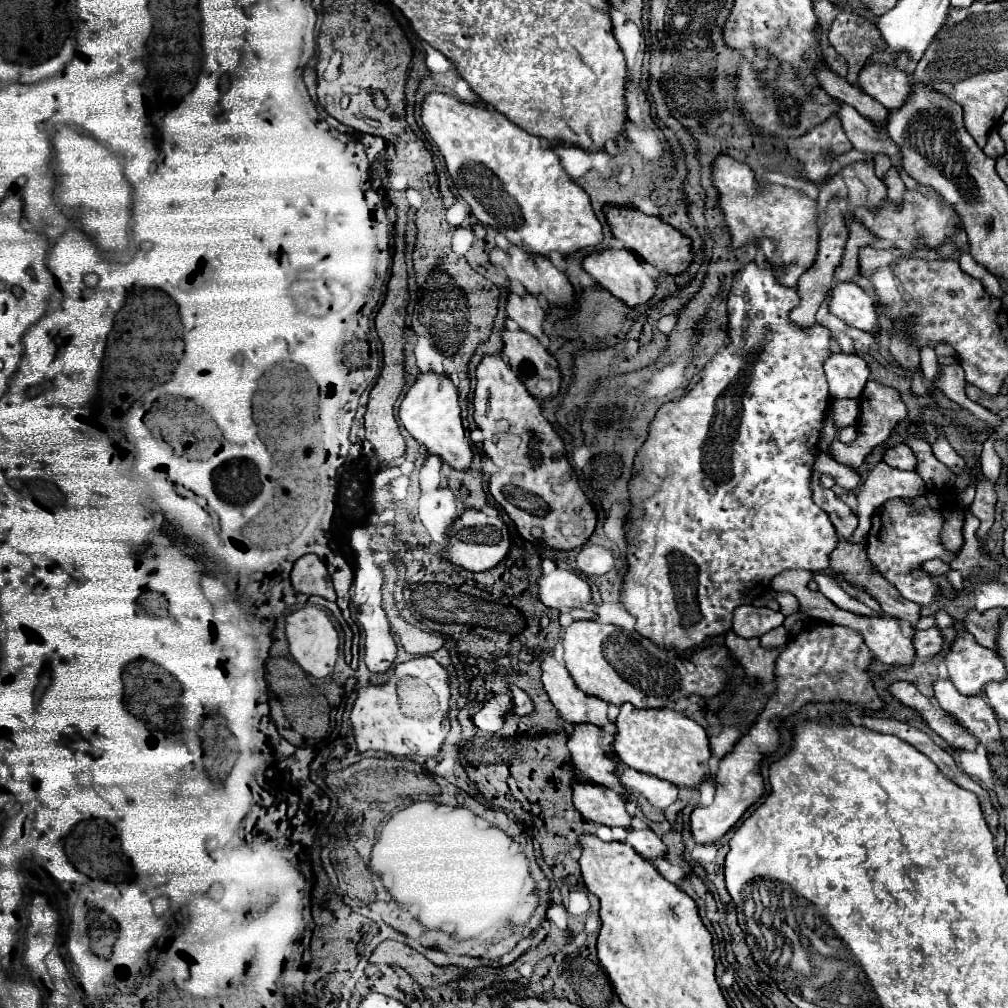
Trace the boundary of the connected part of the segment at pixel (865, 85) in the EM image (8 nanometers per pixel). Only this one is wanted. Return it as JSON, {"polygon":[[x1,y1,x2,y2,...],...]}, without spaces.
{"polygon":[[875,50,869,56,869,60,865,62,865,66,859,72,859,84,871,98,881,102,889,110,899,108,909,94,909,76,897,69,896,61,885,50]]}

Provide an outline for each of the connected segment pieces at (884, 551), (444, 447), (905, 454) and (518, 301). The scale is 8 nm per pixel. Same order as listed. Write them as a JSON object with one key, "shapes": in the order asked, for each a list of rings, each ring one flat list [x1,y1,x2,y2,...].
{"shapes":[[[887,500,875,514,873,514,873,526,867,536,867,556,871,564,891,582,895,588,905,596,907,600,915,600,917,604,931,604,937,598,937,586,931,578,913,580,907,576,911,568,919,568,921,562,931,558,941,558,943,562,949,562,955,554,945,550,939,540,941,532,941,512,939,510,925,510,923,514,913,514,913,506,905,506,903,500]],[[419,372,415,378,415,384,409,388,405,394,401,408,399,408,399,418,407,432,423,444,431,454,437,454,443,458,447,464,451,464,457,470,469,468,473,454,469,448,469,442,465,438,463,422,461,422,461,408,457,402,457,388,451,380,447,380,447,374,437,374,437,372]],[[899,444,893,450,889,450,885,454,885,462,893,468,899,468,899,470,913,470,915,468,915,456,911,454,911,450,905,444]],[[509,292,505,310,507,310,507,316,511,320,515,320,515,324,521,330,525,330,537,338,543,334,541,324,545,318,545,310,541,308,541,302,537,296,533,296,533,294,517,296,515,292]]]}

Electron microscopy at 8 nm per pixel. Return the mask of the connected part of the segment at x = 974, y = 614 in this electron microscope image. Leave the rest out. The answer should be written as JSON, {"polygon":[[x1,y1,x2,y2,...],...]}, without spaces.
{"polygon":[[975,608,969,610,963,618,963,628,967,632,971,632,975,636,975,640,985,646,991,648,995,646,995,634,997,634,997,620,1001,616,1001,612,1007,612,1005,608,993,608,987,612,977,612]]}

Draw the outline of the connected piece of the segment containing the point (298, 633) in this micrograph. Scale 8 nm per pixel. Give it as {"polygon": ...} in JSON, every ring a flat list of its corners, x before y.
{"polygon":[[305,606,291,612,285,618,285,636,289,642,291,656,307,674,311,674,313,678,323,678,333,670,339,654,339,634,323,610,315,606]]}

